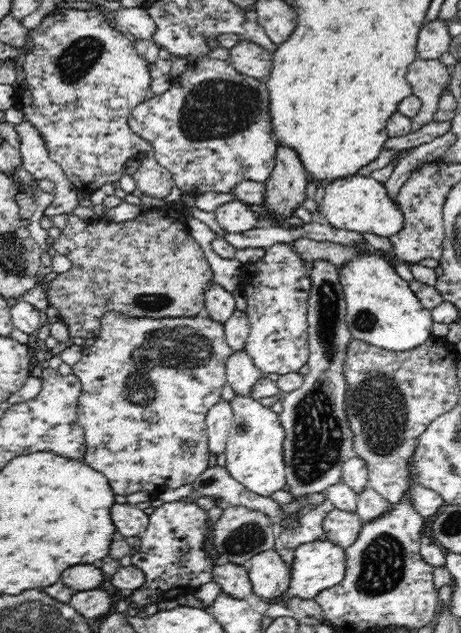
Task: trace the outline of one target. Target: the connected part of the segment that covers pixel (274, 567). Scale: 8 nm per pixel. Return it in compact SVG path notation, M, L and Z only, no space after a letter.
M275 548L259 552L251 560L248 575L252 592L267 602L271 598L279 598L281 594L285 594L290 580L289 567Z

